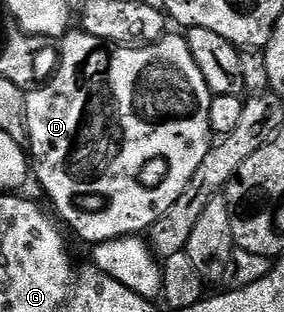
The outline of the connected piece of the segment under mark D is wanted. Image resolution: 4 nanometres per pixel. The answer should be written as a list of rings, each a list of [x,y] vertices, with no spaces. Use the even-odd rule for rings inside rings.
[[[81,31],[67,32],[61,38],[62,54],[58,57],[58,70],[47,85],[31,88],[26,93],[26,141],[28,157],[32,162],[32,173],[38,176],[44,192],[50,196],[54,209],[83,237],[91,246],[102,241],[111,241],[117,237],[132,237],[145,234],[184,195],[184,187],[188,187],[188,179],[196,175],[196,167],[204,163],[204,155],[208,155],[212,144],[212,134],[208,123],[208,107],[212,96],[208,83],[204,83],[204,75],[200,75],[200,67],[196,67],[196,59],[192,59],[192,51],[188,51],[185,36],[167,35],[150,45],[141,43],[107,43]]]

